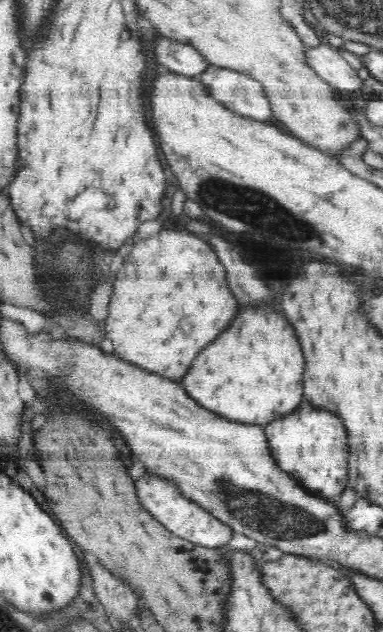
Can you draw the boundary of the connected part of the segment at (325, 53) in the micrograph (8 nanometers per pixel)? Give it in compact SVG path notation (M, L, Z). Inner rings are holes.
M325 42L322 45L306 46L306 62L310 68L322 76L330 85L344 89L348 93L358 91L364 81L358 77L359 71L354 70L340 54L341 49Z

